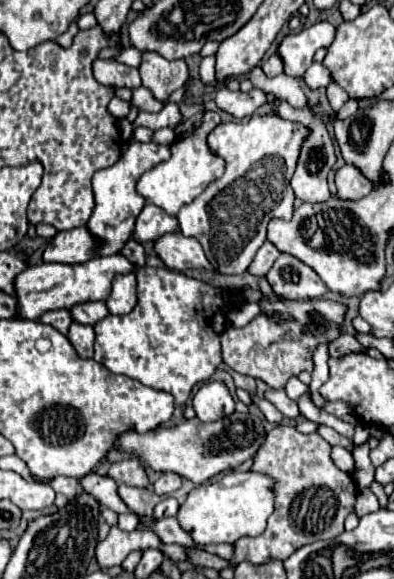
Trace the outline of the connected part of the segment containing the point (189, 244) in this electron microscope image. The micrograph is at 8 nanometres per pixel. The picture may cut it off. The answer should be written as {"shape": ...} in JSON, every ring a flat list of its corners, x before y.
{"shape":[[182,232,162,234,154,242,154,252,170,270,184,272,188,268,198,268,198,270,212,272,212,266,204,256,202,244,194,236,184,236]]}

